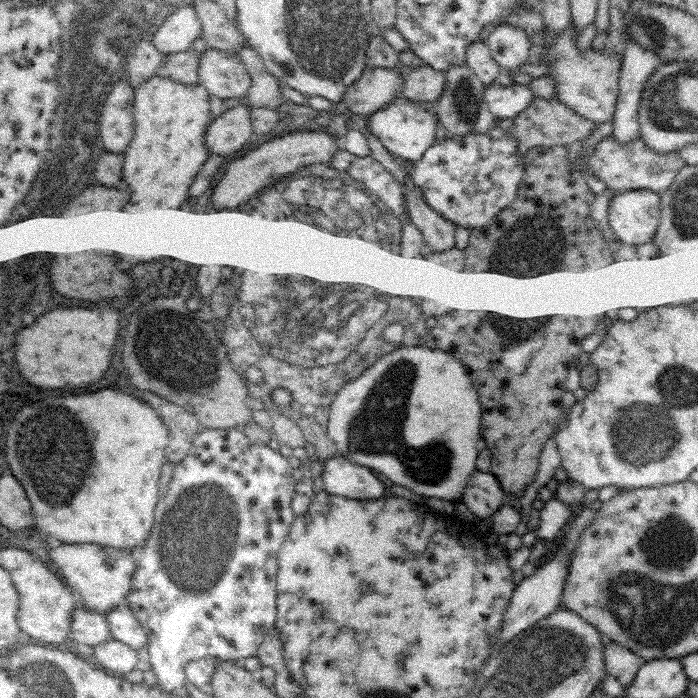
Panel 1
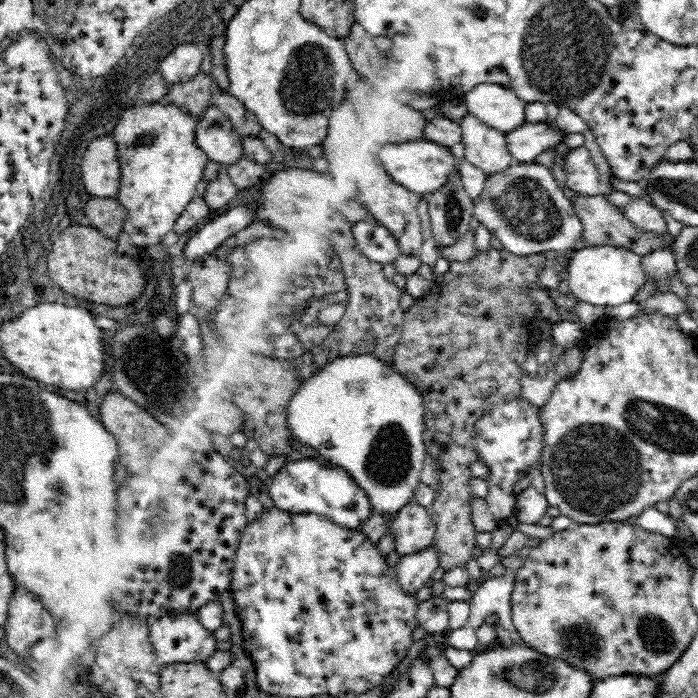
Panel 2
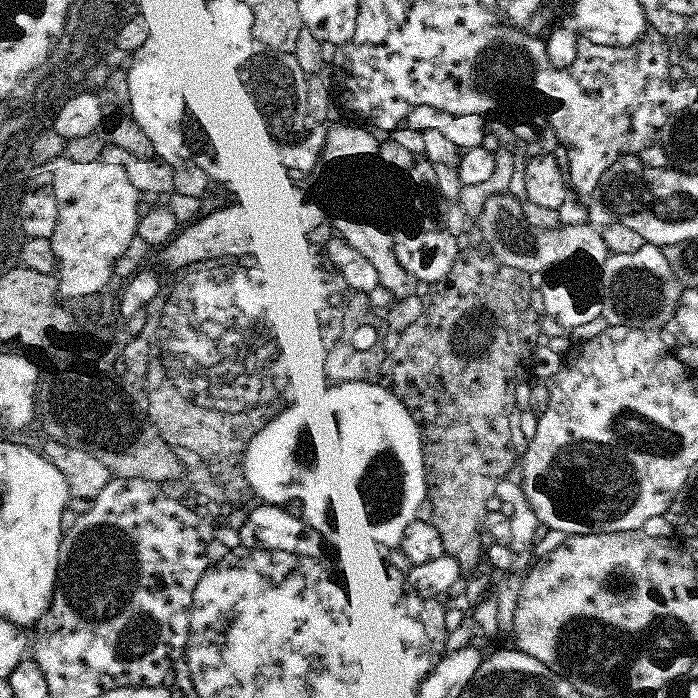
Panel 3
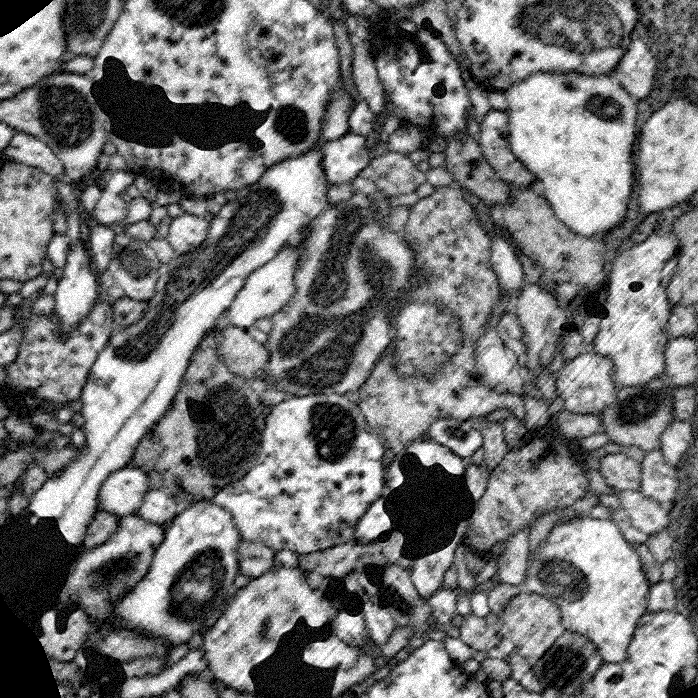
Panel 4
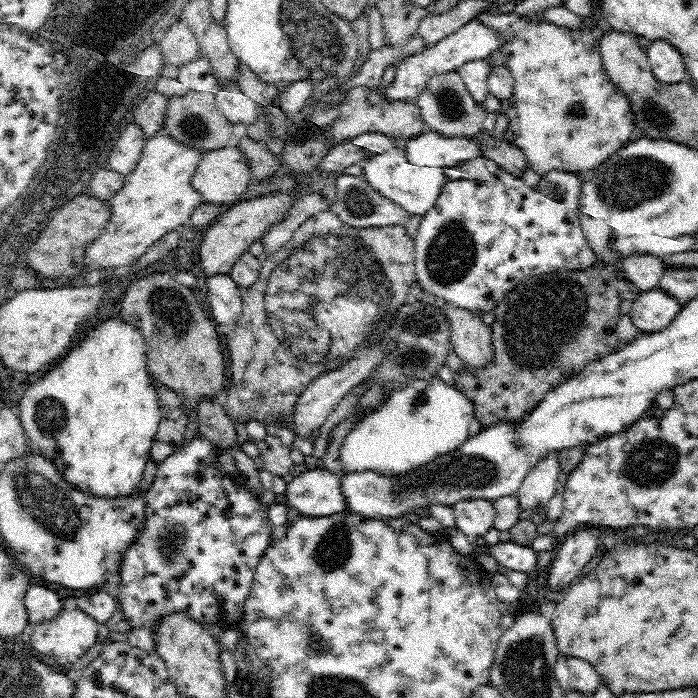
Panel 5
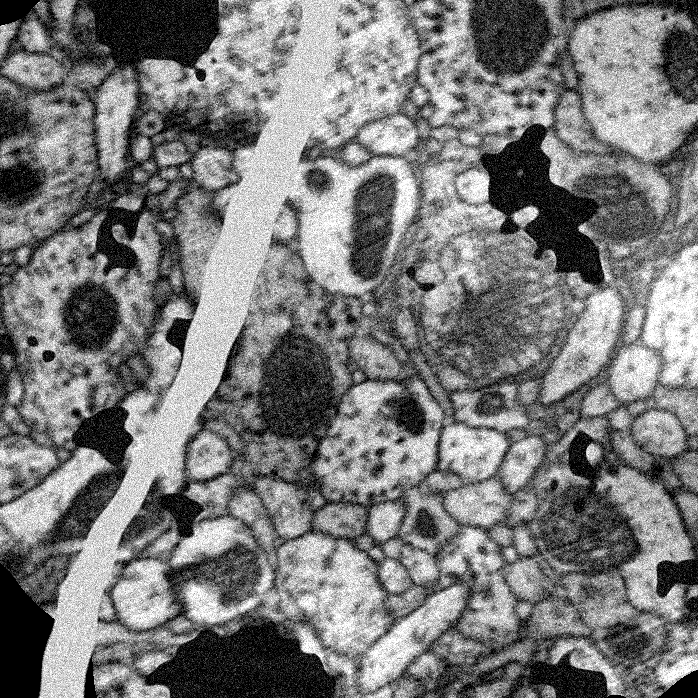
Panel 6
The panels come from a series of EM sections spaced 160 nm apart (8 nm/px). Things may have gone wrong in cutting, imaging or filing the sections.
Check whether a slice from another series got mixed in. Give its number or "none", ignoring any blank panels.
none

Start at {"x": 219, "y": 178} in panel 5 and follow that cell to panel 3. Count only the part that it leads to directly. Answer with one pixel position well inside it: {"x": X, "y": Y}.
{"x": 156, "y": 228}

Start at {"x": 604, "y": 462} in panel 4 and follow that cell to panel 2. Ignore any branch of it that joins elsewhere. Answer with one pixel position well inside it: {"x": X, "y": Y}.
{"x": 216, "y": 135}

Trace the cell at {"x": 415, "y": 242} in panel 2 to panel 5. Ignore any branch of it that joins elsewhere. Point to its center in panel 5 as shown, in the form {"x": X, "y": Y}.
{"x": 470, "y": 338}

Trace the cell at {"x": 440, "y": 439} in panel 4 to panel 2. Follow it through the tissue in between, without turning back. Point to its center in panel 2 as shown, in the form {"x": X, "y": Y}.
{"x": 374, "y": 241}

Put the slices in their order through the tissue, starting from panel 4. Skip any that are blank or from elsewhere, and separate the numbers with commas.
4, 5, 6, 1, 3, 2

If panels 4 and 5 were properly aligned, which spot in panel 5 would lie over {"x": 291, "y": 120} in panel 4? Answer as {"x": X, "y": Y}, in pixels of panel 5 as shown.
{"x": 329, "y": 550}

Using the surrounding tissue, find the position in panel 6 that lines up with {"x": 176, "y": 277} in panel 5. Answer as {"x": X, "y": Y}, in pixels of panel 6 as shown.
{"x": 641, "y": 254}

